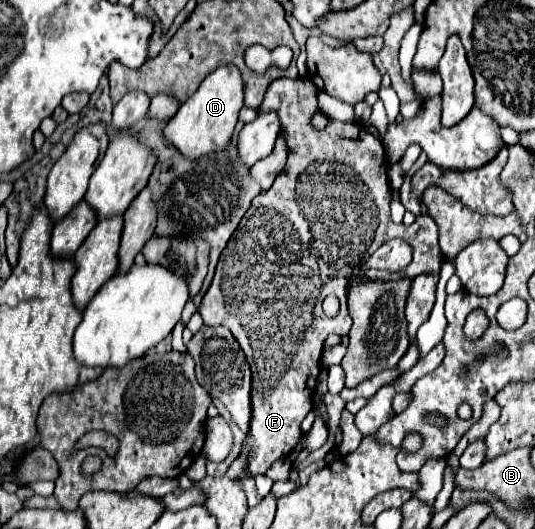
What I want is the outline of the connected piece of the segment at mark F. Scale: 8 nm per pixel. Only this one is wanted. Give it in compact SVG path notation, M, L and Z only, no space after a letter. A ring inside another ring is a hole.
M277 79L269 85L259 113L273 109L279 115L283 131L287 131L289 159L281 175L273 181L271 189L259 193L243 215L239 227L219 257L213 283L199 307L203 325L225 325L233 333L253 371L253 419L243 447L243 453L249 455L247 469L253 477L265 473L273 461L287 457L289 451L295 449L299 439L299 423L313 409L313 393L317 387L315 379L321 371L319 361L323 349L313 347L321 347L331 333L349 333L351 317L345 303L345 287L355 271L365 265L367 255L373 255L375 249L379 249L391 237L401 237L403 241L411 243L413 261L407 265L407 269L399 273L367 269L369 279L383 281L417 277L421 273L439 273L443 265L443 255L437 245L437 225L429 215L421 215L409 227L403 223L395 225L389 217L387 205L391 203L391 187L387 179L387 157L383 143L365 131L365 127L359 129L357 123L333 121L325 131L315 131L311 127L311 117L319 111L315 91L317 89L311 81L301 79ZM323 177L333 185L323 185ZM327 295L337 295L341 301L341 309L333 319L321 309Z

